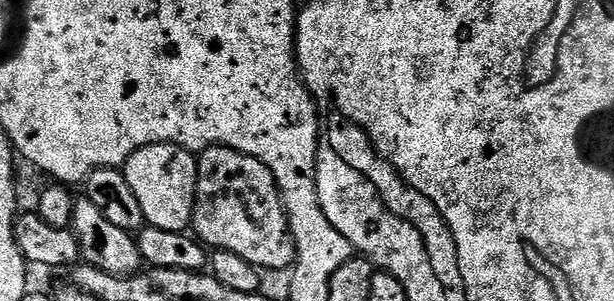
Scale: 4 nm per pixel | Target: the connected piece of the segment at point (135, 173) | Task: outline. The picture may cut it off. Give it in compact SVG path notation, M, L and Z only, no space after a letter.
M171 143L144 145L144 149L136 149L132 157L126 159L124 174L128 189L136 193L136 201L140 201L140 209L144 209L149 226L181 232L191 226L198 180L195 152Z

